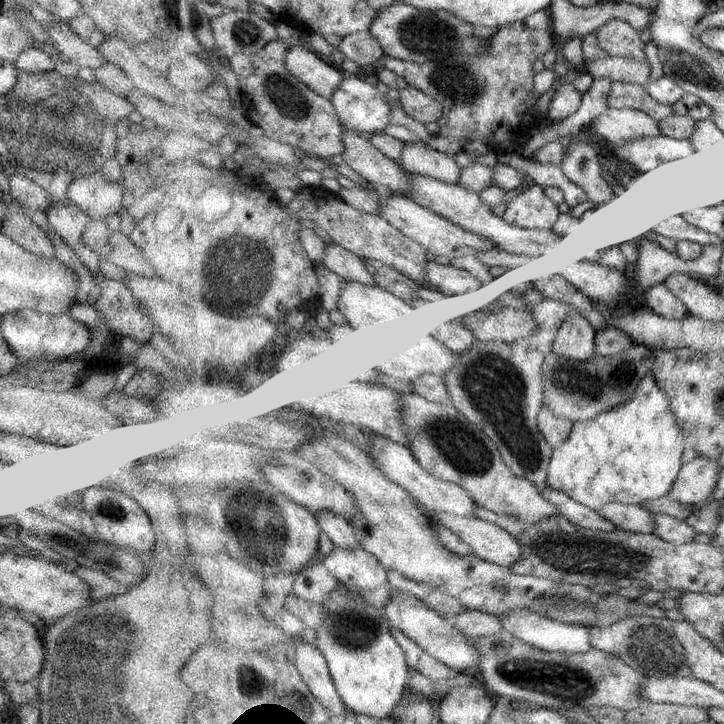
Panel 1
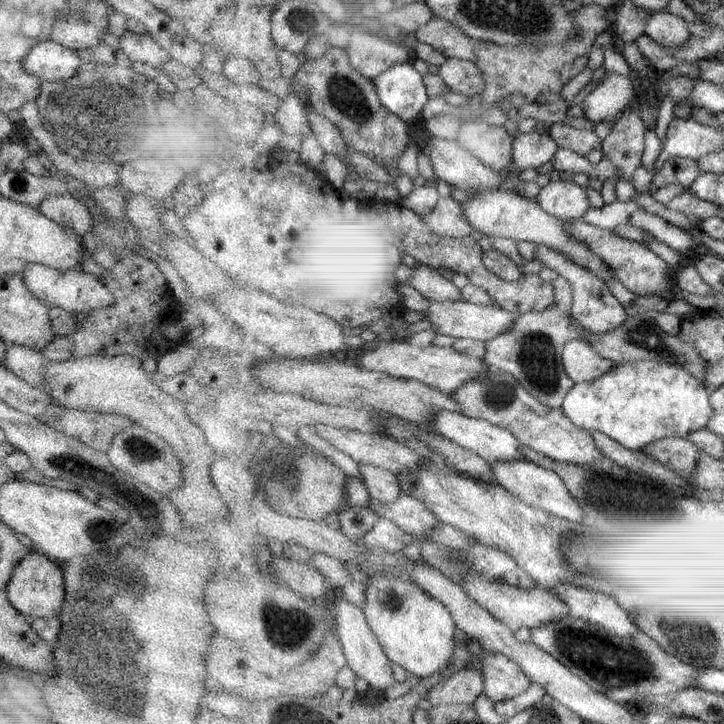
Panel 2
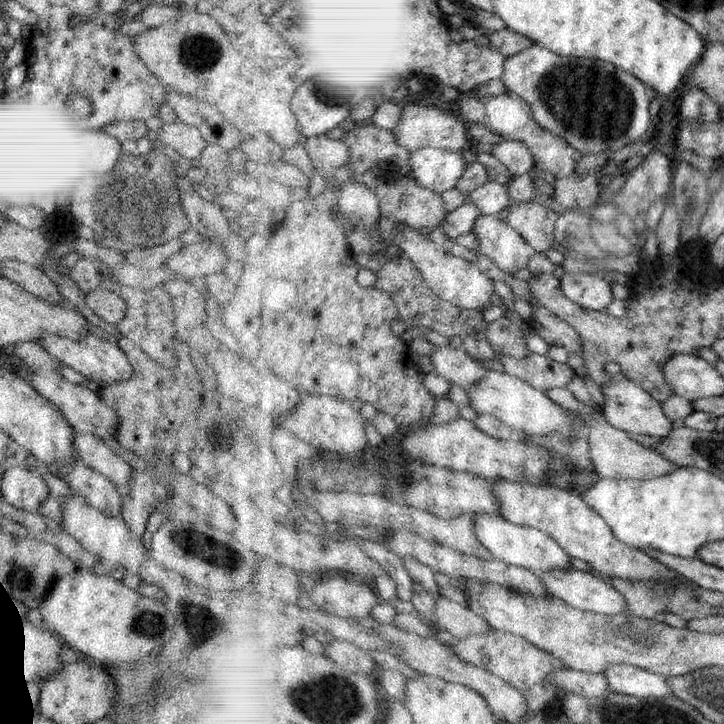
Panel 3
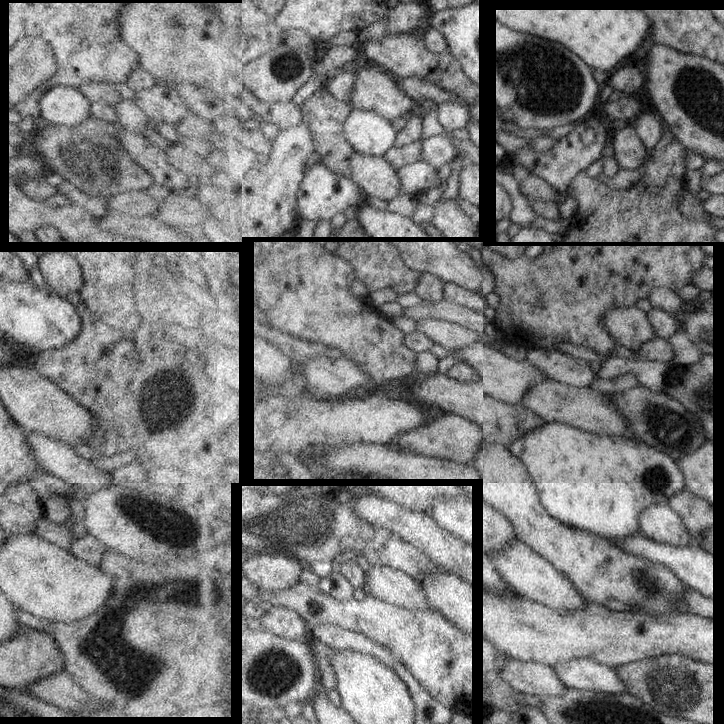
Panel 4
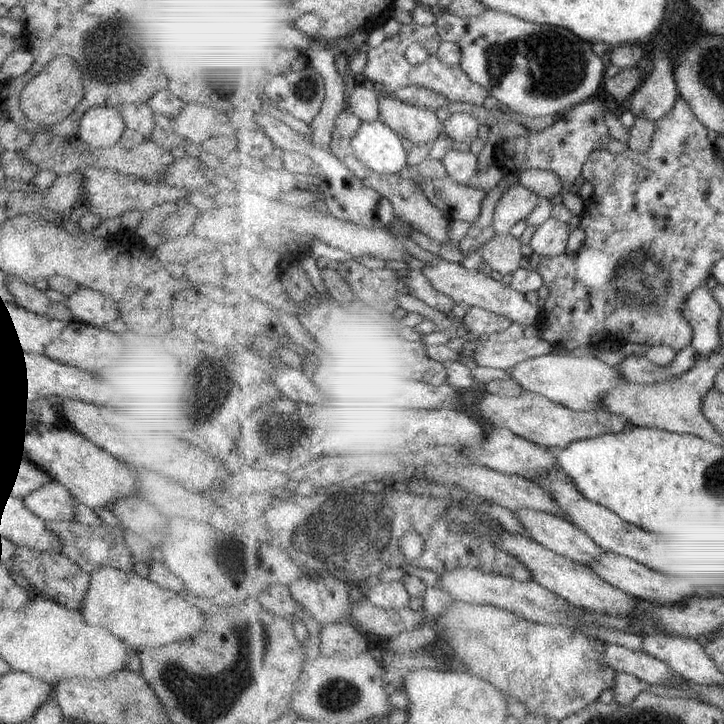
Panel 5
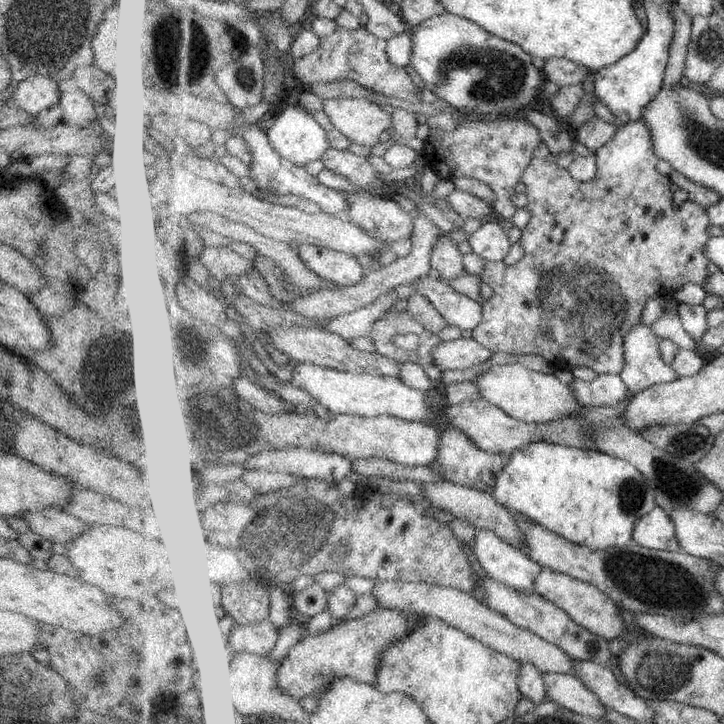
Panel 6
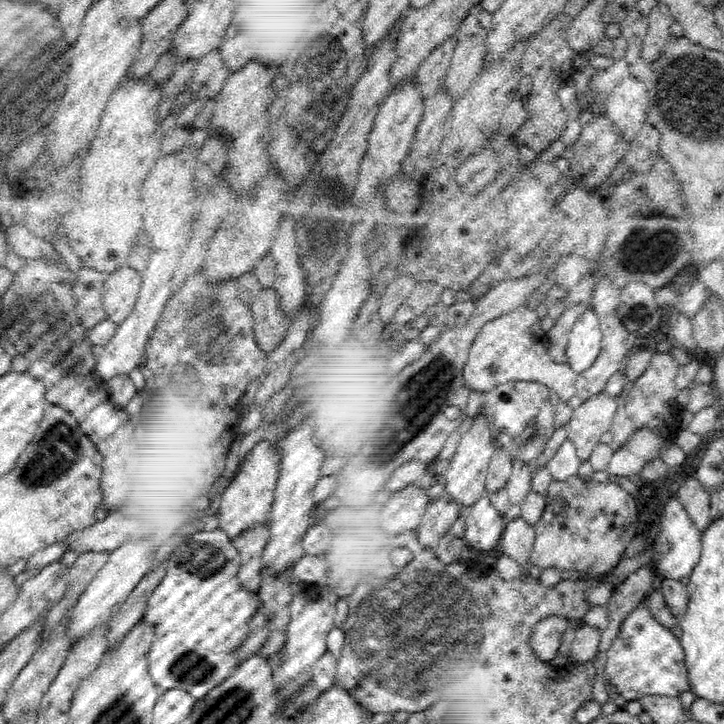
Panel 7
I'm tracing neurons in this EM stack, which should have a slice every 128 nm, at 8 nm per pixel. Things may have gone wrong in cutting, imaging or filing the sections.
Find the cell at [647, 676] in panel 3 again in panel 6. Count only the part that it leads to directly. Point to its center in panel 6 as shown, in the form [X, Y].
[601, 679]

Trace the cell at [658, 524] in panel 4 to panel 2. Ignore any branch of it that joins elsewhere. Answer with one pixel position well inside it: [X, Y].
[679, 454]

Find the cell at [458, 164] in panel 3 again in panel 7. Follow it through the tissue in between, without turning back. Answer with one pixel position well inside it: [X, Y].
[583, 345]

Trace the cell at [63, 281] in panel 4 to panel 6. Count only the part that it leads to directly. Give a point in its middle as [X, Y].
[0, 261]

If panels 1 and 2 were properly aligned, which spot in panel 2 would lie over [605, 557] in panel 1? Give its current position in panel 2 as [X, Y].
[632, 501]

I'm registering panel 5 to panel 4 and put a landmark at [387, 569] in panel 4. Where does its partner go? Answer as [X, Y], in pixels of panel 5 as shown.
[446, 567]

